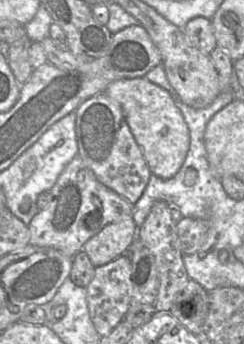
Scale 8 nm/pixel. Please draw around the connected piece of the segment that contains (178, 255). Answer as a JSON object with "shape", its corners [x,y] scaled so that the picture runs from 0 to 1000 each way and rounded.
{"shape":[[[643,584],[586,654],[557,669],[557,695],[570,695],[631,738],[648,770],[652,837],[627,881],[639,910],[693,907],[721,858],[779,814],[750,762],[754,738],[738,721],[721,648],[705,637],[689,590]]]}

